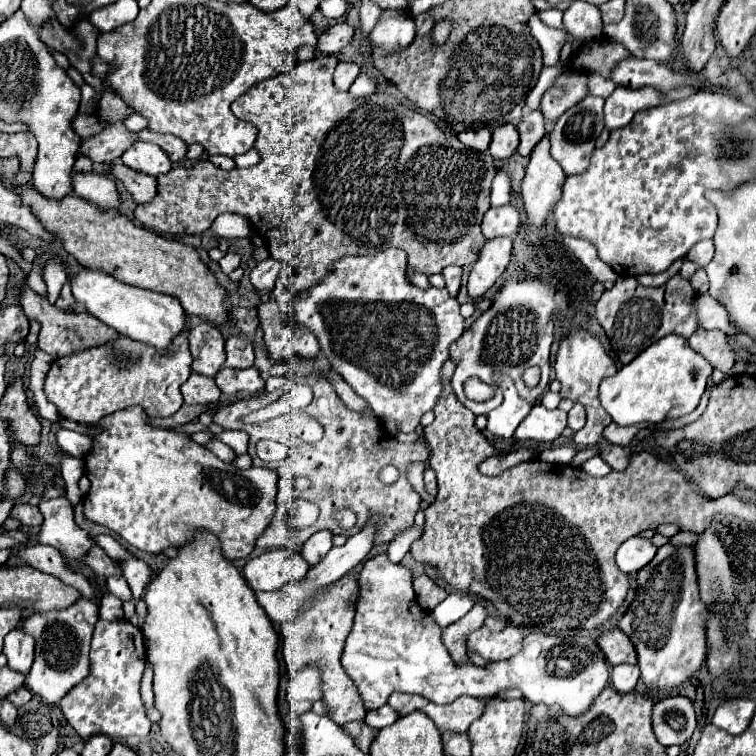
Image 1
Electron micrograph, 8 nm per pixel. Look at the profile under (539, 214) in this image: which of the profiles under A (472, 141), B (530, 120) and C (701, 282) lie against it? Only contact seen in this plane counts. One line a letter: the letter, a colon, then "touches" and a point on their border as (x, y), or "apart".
A: apart
B: touches (538, 141)
C: apart

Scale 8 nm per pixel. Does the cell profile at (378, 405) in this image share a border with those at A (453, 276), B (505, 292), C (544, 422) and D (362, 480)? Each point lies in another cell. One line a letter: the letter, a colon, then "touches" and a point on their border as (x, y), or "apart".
A: touches (448, 293)
B: touches (454, 340)
C: apart
D: touches (375, 414)

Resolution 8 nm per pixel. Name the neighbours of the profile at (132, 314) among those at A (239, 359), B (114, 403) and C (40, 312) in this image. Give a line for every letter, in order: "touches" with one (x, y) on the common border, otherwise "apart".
A: apart
B: touches (149, 344)
C: touches (101, 321)

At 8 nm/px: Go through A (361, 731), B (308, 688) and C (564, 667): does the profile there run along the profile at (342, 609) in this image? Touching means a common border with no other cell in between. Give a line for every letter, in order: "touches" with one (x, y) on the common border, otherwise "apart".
A: touches (352, 721)
B: touches (319, 677)
C: touches (344, 645)

